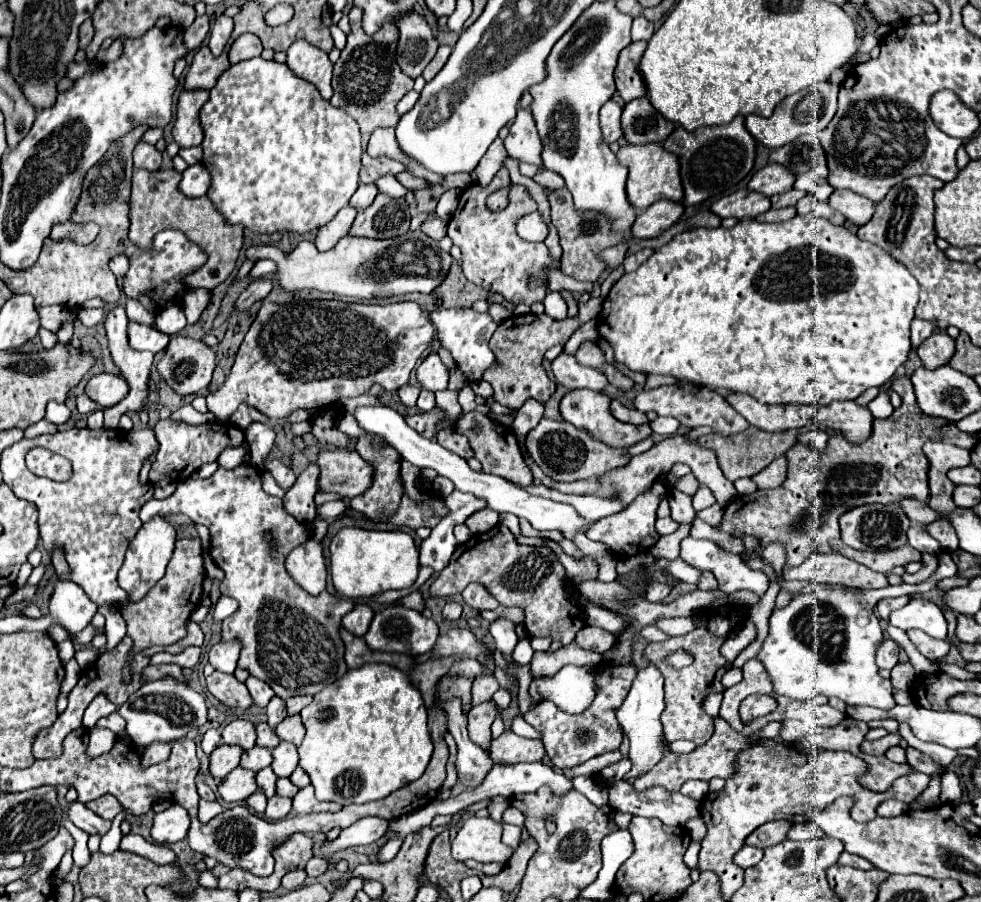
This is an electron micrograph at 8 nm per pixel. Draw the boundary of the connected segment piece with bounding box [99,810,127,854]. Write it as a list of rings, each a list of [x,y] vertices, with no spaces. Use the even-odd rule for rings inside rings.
[[[122,810],[113,820],[111,829],[101,837],[99,850],[105,854],[111,854],[119,849],[120,841],[122,839],[122,832],[120,825],[122,820],[126,817],[126,811]]]

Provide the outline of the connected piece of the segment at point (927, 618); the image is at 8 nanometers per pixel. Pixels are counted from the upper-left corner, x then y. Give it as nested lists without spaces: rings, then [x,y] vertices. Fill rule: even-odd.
[[[914,596],[904,608],[894,610],[890,614],[890,624],[902,630],[918,628],[934,638],[946,638],[948,634],[948,622],[944,618],[942,608],[920,596]]]

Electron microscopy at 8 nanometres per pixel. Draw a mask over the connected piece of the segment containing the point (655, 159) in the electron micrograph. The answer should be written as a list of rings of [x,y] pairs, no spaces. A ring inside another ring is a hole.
[[[626,144],[618,150],[618,162],[624,164],[628,172],[628,182],[626,182],[626,194],[630,204],[642,212],[654,202],[666,198],[672,202],[680,202],[684,192],[682,192],[682,182],[680,182],[680,164],[678,158],[662,148],[662,144],[642,144],[642,146],[632,146]]]

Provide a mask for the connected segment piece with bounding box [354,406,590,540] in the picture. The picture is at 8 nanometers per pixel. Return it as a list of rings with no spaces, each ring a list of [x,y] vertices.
[[[366,406],[366,408],[358,408],[356,410],[356,420],[358,424],[374,434],[380,434],[386,438],[386,442],[398,450],[398,454],[402,458],[406,458],[410,464],[418,466],[418,468],[432,468],[436,470],[436,474],[448,478],[454,482],[456,490],[460,492],[472,492],[476,498],[486,502],[486,508],[492,508],[496,512],[510,512],[516,514],[518,518],[526,518],[536,530],[560,530],[564,534],[564,538],[572,540],[574,532],[582,530],[586,532],[590,522],[584,522],[576,510],[570,504],[560,504],[554,500],[546,500],[546,498],[538,498],[528,494],[524,488],[518,488],[516,484],[494,476],[494,474],[486,474],[486,472],[474,472],[470,470],[470,466],[464,462],[464,458],[460,458],[458,454],[442,448],[438,442],[422,438],[418,432],[414,432],[402,418],[402,414],[398,414],[396,410],[388,408],[388,406]]]

